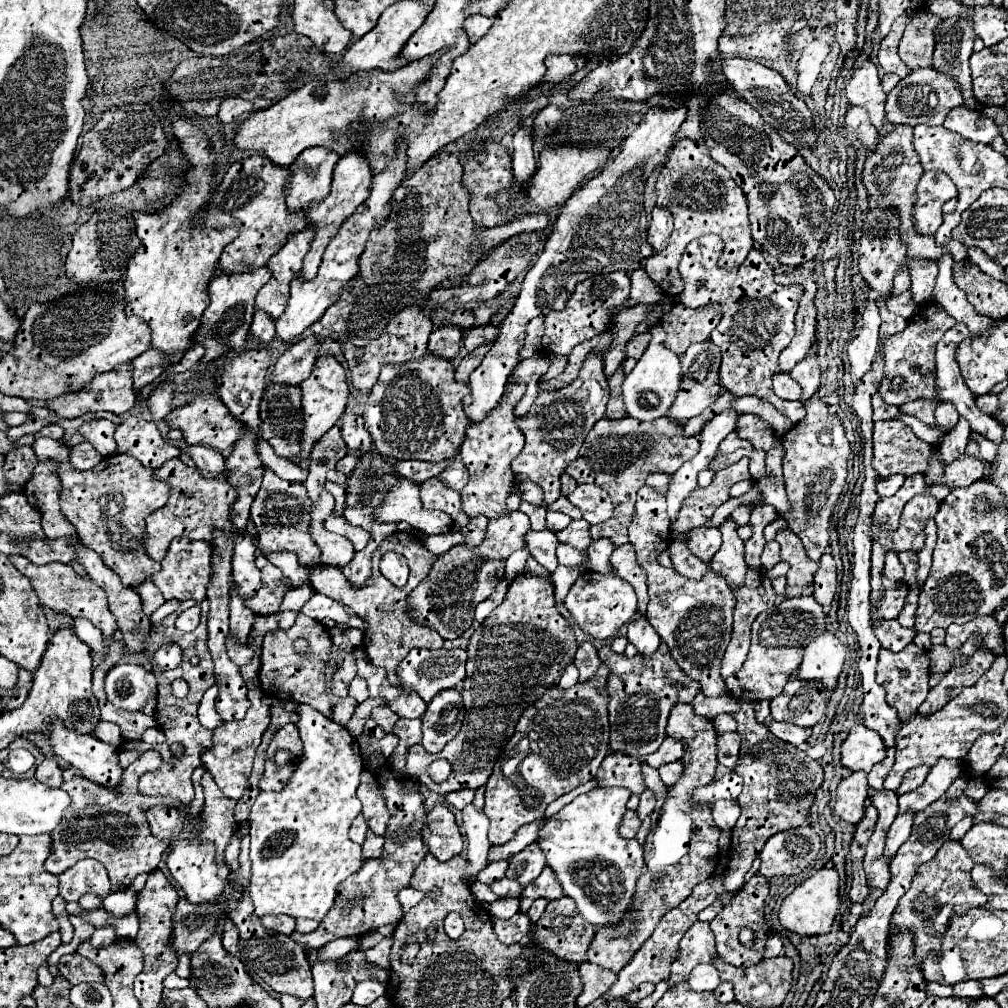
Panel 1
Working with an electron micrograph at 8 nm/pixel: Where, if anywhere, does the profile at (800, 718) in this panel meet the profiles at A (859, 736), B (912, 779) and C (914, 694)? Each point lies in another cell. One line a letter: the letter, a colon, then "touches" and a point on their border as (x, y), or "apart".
A: apart
B: apart
C: apart

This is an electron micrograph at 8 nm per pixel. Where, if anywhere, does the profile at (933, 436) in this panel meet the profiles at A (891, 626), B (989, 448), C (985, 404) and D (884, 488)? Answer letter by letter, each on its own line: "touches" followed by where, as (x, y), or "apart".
A: apart
B: apart
C: apart
D: apart

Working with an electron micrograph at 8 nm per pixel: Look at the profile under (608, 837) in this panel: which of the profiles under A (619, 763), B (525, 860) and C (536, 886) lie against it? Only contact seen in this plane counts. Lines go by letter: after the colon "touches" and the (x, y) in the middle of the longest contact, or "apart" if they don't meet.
A: touches (617, 786)
B: touches (542, 852)
C: touches (556, 878)

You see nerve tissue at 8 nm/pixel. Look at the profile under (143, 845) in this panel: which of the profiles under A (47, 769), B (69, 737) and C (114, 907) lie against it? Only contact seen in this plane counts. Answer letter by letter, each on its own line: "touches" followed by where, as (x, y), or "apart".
A: touches (62, 778)
B: touches (98, 783)
C: touches (119, 889)

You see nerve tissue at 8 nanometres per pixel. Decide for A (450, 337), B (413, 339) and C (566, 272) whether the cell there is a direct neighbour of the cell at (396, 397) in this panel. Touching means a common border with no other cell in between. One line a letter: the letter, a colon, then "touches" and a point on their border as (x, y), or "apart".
A: touches (439, 356)
B: touches (393, 363)
C: touches (463, 403)

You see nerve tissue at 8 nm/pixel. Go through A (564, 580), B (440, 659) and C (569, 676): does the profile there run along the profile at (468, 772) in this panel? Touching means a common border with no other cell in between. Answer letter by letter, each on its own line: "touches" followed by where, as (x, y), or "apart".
A: touches (553, 592)
B: touches (465, 665)
C: touches (563, 671)

